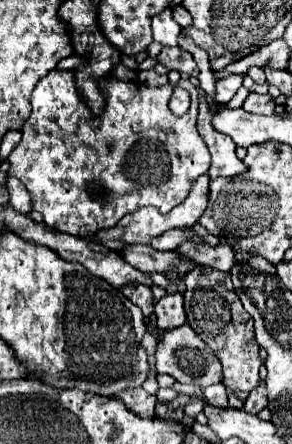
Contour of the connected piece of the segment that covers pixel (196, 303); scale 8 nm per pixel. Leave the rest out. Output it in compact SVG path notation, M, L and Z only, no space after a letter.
M198 266L198 270L190 270L184 278L184 308L188 316L188 324L198 332L198 336L210 346L212 354L220 360L224 368L224 384L234 392L250 392L260 384L260 354L258 344L254 342L254 320L246 314L242 302L238 302L238 294L234 294L234 286L230 282L230 274L216 270L212 266Z

